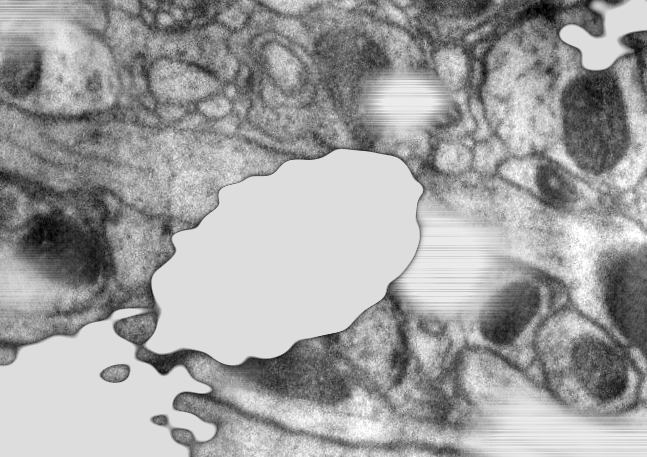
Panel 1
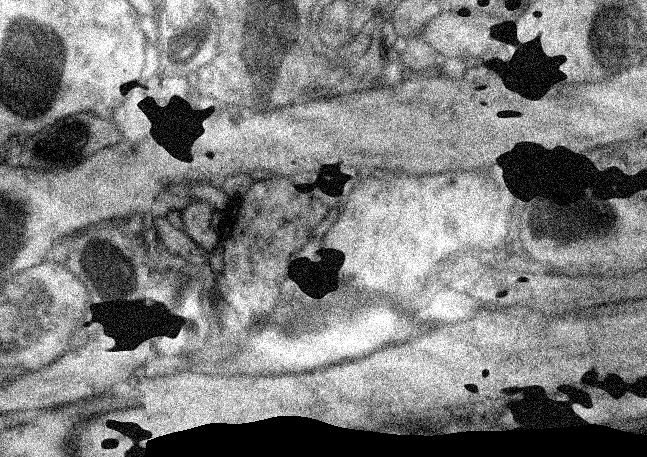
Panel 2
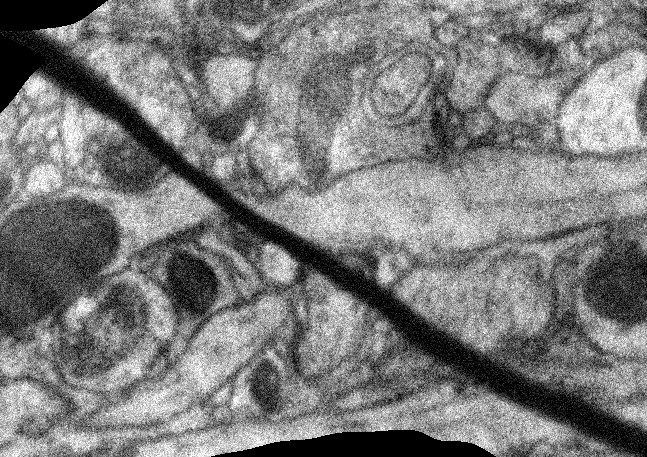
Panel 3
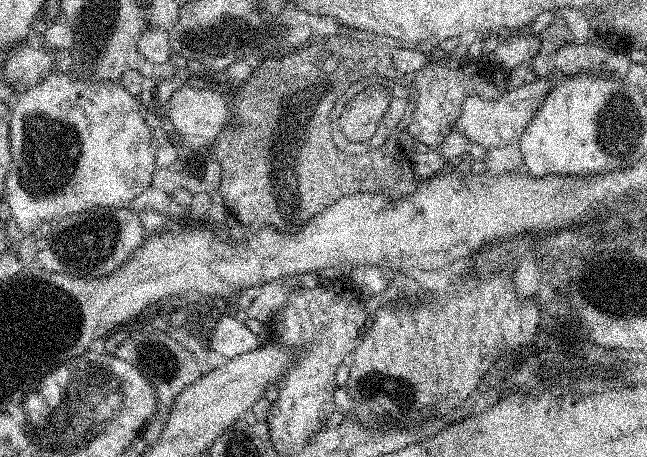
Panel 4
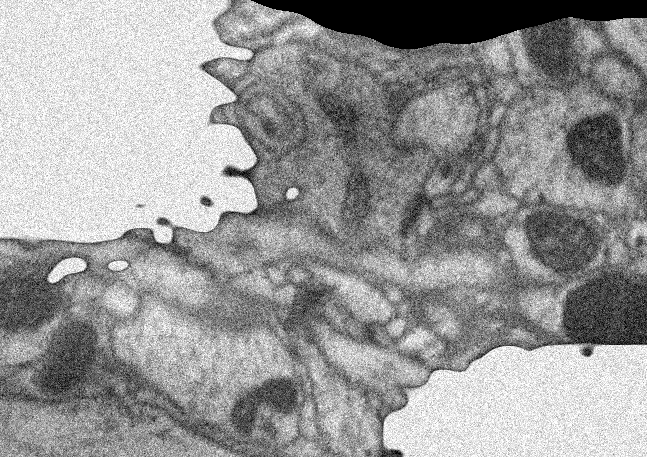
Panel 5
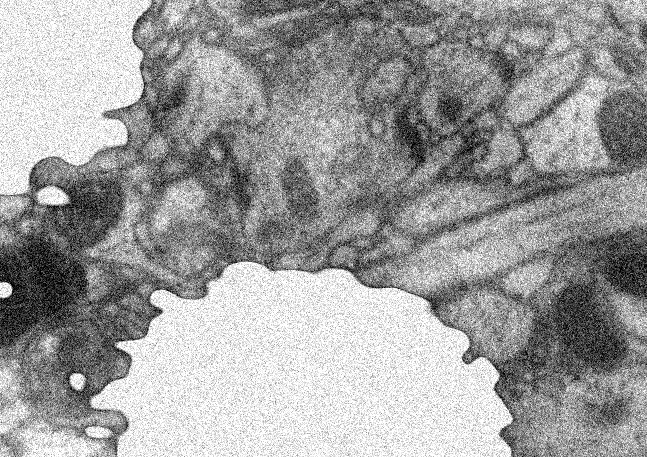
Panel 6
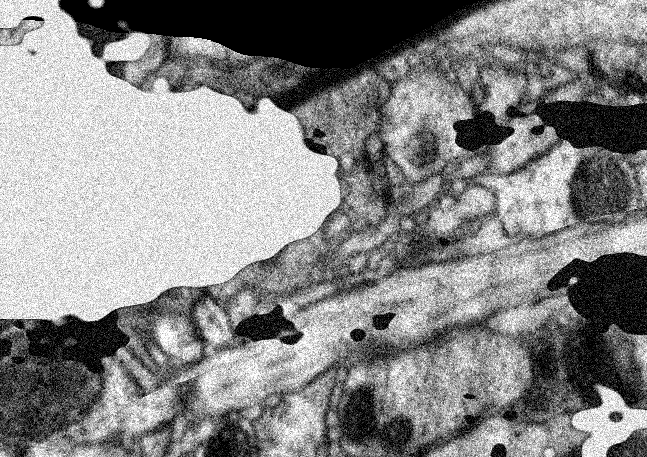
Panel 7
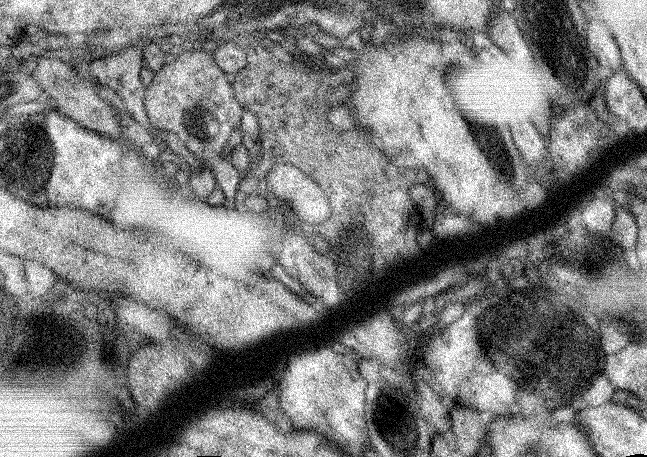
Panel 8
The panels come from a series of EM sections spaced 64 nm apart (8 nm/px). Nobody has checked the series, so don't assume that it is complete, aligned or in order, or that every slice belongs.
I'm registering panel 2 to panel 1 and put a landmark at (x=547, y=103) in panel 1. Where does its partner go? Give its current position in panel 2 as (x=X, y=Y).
(x=78, y=56)

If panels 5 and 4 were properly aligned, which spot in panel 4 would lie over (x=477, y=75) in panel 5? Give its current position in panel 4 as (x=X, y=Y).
(x=165, y=78)

